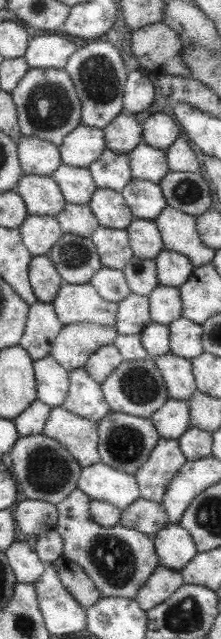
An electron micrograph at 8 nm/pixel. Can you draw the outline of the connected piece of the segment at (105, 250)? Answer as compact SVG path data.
M100 225L91 238L96 242L104 267L125 269L133 259L134 251L128 230Z

